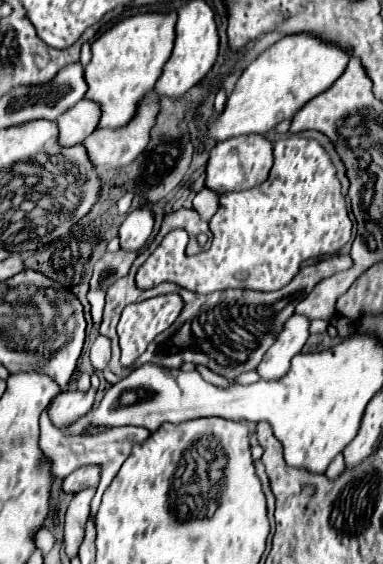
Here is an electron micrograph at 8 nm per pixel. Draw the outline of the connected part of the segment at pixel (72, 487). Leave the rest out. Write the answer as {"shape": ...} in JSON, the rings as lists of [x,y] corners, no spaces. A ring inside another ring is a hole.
{"shape":[[[89,465],[89,467],[75,469],[71,475],[67,475],[63,479],[61,487],[65,493],[77,493],[77,491],[87,489],[87,487],[97,487],[97,467]]]}

